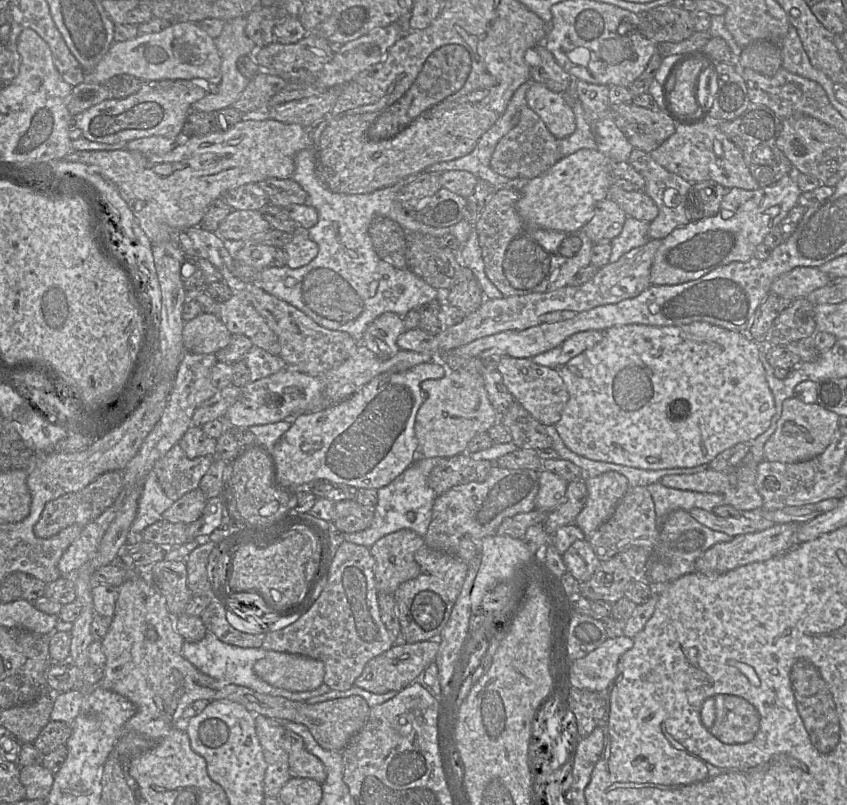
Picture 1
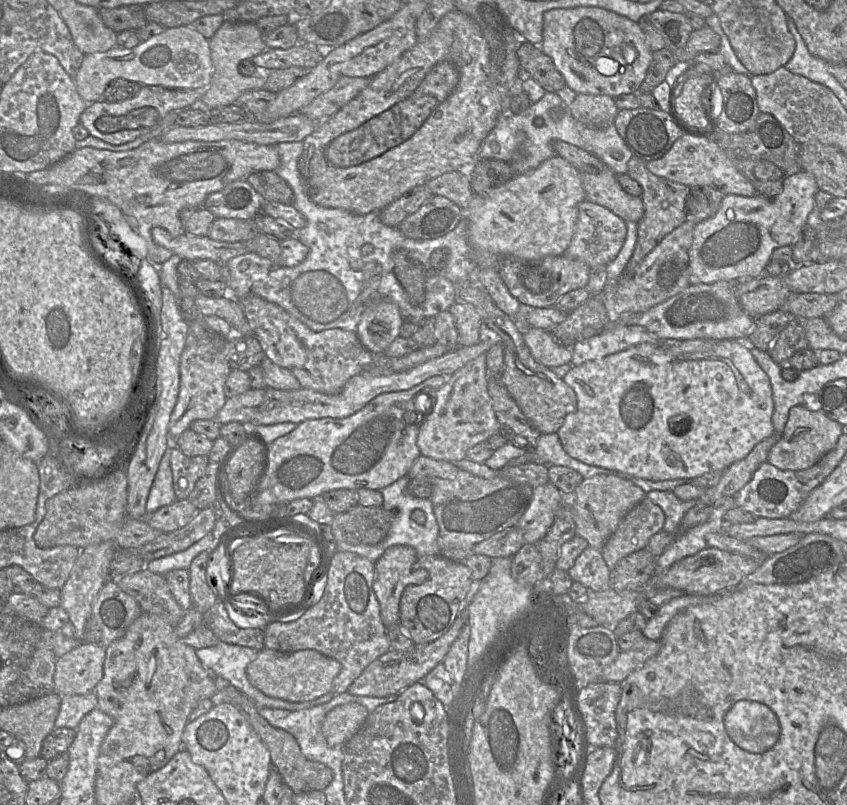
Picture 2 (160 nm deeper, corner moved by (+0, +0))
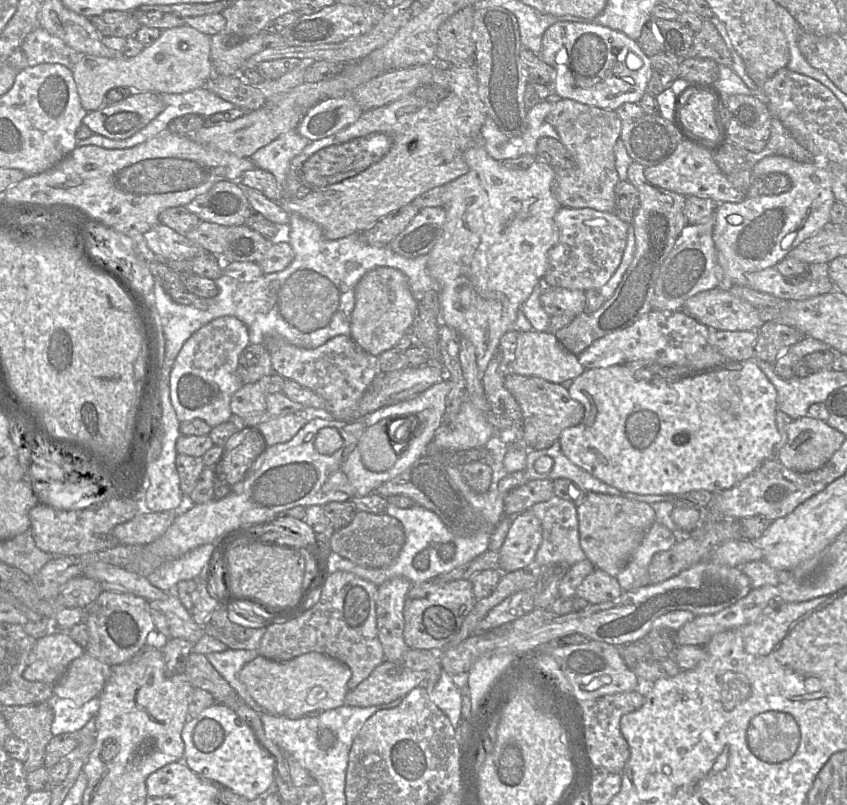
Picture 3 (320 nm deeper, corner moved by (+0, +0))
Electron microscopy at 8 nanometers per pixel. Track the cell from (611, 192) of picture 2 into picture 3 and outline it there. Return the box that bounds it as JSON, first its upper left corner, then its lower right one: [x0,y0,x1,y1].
[546,99,622,212]

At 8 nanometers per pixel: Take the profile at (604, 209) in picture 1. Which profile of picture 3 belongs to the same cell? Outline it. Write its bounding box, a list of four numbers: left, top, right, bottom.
[543,207,629,290]

